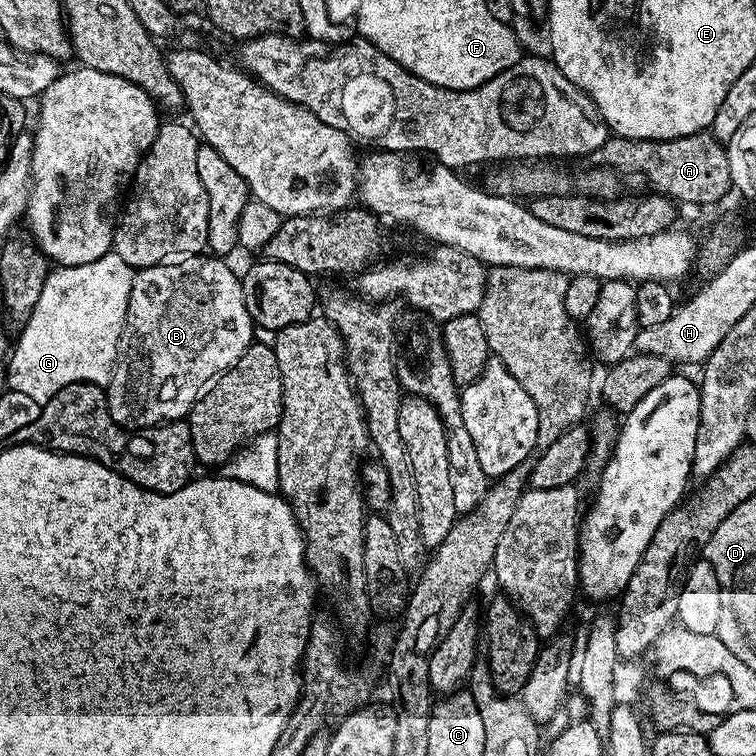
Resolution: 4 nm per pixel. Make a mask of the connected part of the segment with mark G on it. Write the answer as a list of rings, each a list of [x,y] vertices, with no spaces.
[[[113,251],[82,266],[53,267],[46,278],[46,286],[42,286],[38,304],[19,333],[21,336],[16,344],[16,353],[6,360],[7,387],[13,392],[27,394],[43,406],[67,384],[103,385],[116,366],[116,353],[120,350],[120,335],[130,302],[133,275],[131,266],[122,262],[122,258],[118,258]]]

